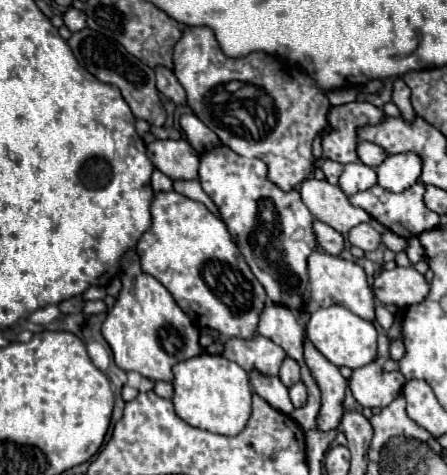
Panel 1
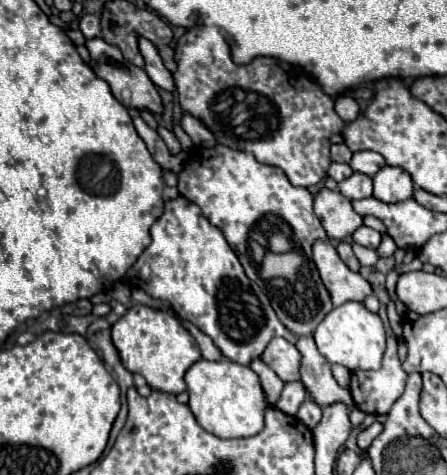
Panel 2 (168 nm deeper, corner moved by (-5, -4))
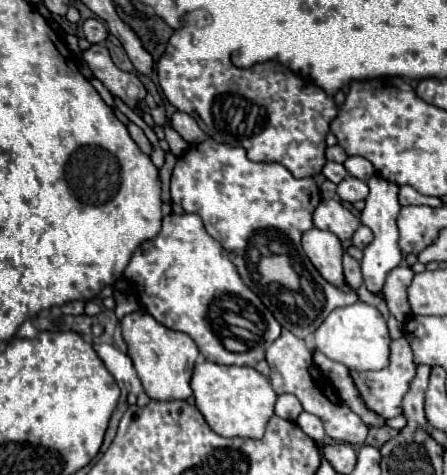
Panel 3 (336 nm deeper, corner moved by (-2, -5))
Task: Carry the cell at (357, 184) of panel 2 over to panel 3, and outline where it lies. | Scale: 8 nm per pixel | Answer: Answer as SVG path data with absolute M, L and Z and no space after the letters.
M348 176L344 178L340 184L338 184L338 196L340 200L344 202L356 202L356 200L366 200L368 196L368 186L366 182L354 178L354 176Z

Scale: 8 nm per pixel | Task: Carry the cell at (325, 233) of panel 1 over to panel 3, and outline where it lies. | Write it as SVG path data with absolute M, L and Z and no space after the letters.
M344 252L344 276L346 282L352 290L356 290L362 284L362 272L360 272L360 262L356 262L348 252Z

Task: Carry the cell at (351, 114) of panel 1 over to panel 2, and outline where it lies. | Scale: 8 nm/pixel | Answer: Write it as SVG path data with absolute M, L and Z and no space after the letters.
M331 145L331 161L339 161L339 163L349 163L351 161L351 151L347 149L347 145Z

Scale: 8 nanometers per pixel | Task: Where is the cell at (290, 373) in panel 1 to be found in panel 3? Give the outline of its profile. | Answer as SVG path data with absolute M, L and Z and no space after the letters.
M280 394L276 400L276 414L284 420L294 422L302 412L302 404L294 394Z

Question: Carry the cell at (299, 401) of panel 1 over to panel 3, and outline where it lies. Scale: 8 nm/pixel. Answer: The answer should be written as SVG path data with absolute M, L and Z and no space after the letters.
M302 412L296 420L296 424L314 440L314 442L322 442L322 438L326 438L326 432L324 432L324 426L322 426L322 420L310 412Z

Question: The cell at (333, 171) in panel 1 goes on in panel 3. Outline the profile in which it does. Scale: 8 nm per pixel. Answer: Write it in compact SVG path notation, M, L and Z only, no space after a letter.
M326 162L326 166L324 166L322 174L324 174L330 182L334 182L334 184L342 182L342 180L348 176L346 168L344 168L342 164L338 164L338 162Z

